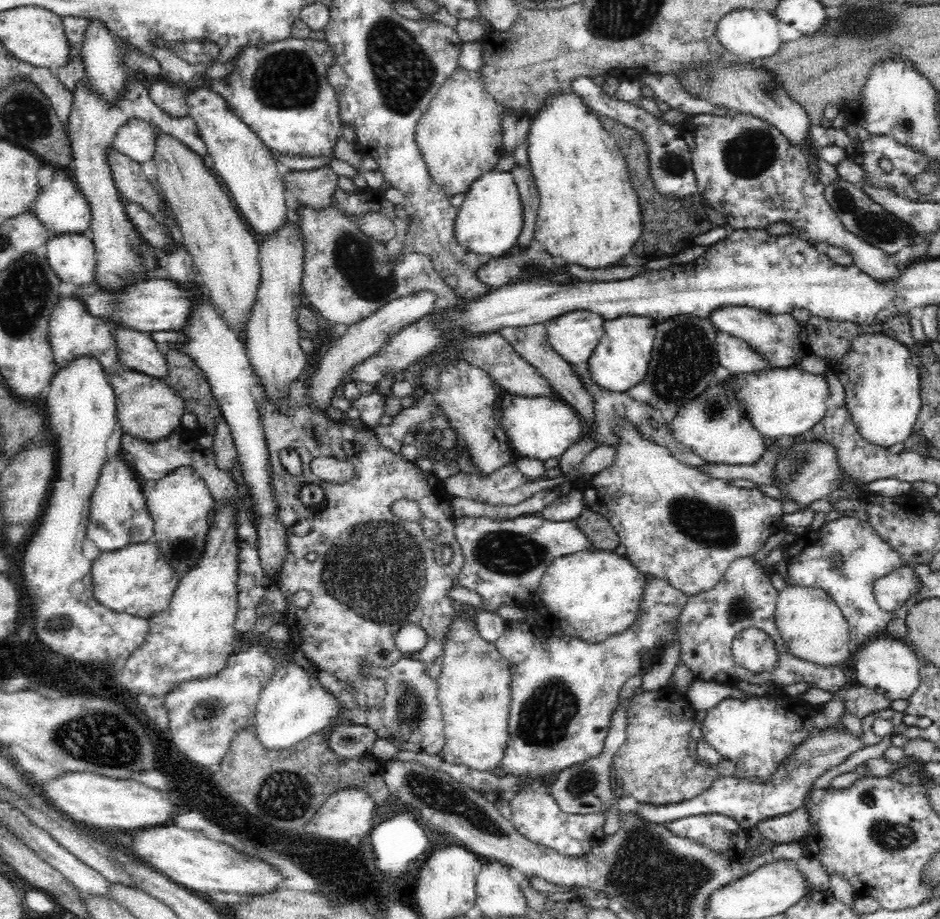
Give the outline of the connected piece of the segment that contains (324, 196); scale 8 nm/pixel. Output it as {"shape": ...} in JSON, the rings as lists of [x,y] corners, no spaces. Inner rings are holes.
{"shape":[[[324,166],[312,170],[286,171],[283,183],[287,192],[291,192],[298,201],[321,213],[333,205],[333,195],[340,189],[338,177],[330,167]]]}

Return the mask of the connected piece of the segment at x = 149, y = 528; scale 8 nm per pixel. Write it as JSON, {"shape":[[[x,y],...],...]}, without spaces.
{"shape":[[[118,450],[118,456],[116,456],[116,460],[111,460],[113,456],[110,456],[110,460],[106,460],[103,463],[102,470],[99,471],[99,480],[98,485],[95,487],[94,494],[91,495],[90,498],[90,512],[87,516],[87,530],[86,536],[91,542],[94,542],[96,546],[98,546],[100,551],[114,551],[116,549],[121,549],[122,547],[130,544],[138,544],[140,542],[148,542],[152,540],[154,534],[154,521],[153,518],[150,516],[149,511],[146,508],[146,504],[144,504],[144,494],[142,494],[143,482],[140,478],[137,477],[137,474],[133,471],[133,467],[129,465],[128,462],[125,461],[124,454]]]}

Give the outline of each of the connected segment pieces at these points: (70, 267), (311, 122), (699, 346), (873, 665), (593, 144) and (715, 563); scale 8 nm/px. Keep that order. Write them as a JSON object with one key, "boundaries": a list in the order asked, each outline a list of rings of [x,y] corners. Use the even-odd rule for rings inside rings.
{"boundaries":[[[[84,234],[50,236],[46,259],[61,282],[84,286],[95,282],[97,256],[93,240]]],[[[294,38],[265,45],[248,45],[233,58],[234,70],[222,78],[212,79],[213,91],[225,98],[229,110],[241,118],[258,138],[275,154],[290,156],[330,156],[336,140],[343,135],[344,123],[339,117],[338,99],[326,77],[334,53],[326,40]]],[[[679,314],[658,322],[648,372],[642,382],[627,390],[628,395],[659,411],[692,402],[712,382],[727,378],[730,374],[720,364],[716,338],[717,332],[709,317]]],[[[878,638],[856,647],[853,656],[856,680],[890,701],[907,700],[918,689],[921,668],[918,655],[912,647],[902,641]]],[[[556,93],[545,100],[542,110],[534,115],[534,119],[529,124],[527,134],[529,167],[534,175],[537,189],[540,195],[539,210],[537,211],[537,221],[535,222],[535,239],[546,247],[546,252],[553,256],[562,257],[567,264],[575,264],[587,269],[605,269],[615,266],[624,260],[625,254],[633,248],[638,238],[644,234],[642,225],[641,200],[638,199],[637,191],[630,180],[629,170],[626,161],[621,156],[616,139],[602,126],[598,115],[595,115],[576,93]]],[[[625,418],[618,422],[618,442],[614,448],[614,464],[595,475],[582,489],[583,505],[610,521],[619,542],[626,546],[625,556],[640,572],[654,578],[668,578],[686,596],[714,588],[734,560],[759,554],[766,540],[779,532],[777,520],[784,514],[781,500],[758,489],[736,488],[724,479],[680,462],[665,446],[640,434]]]]}

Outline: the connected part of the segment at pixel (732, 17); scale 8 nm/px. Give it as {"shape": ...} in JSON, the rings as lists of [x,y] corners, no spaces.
{"shape":[[[744,8],[730,11],[719,20],[714,36],[728,52],[738,57],[751,58],[754,61],[770,58],[780,50],[783,43],[778,33],[778,22],[772,16],[771,11],[767,10]]]}

